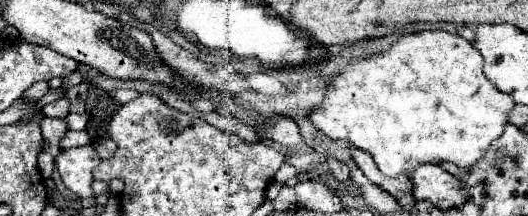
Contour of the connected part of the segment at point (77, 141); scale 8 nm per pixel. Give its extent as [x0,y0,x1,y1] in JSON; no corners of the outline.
[61,131,91,147]

